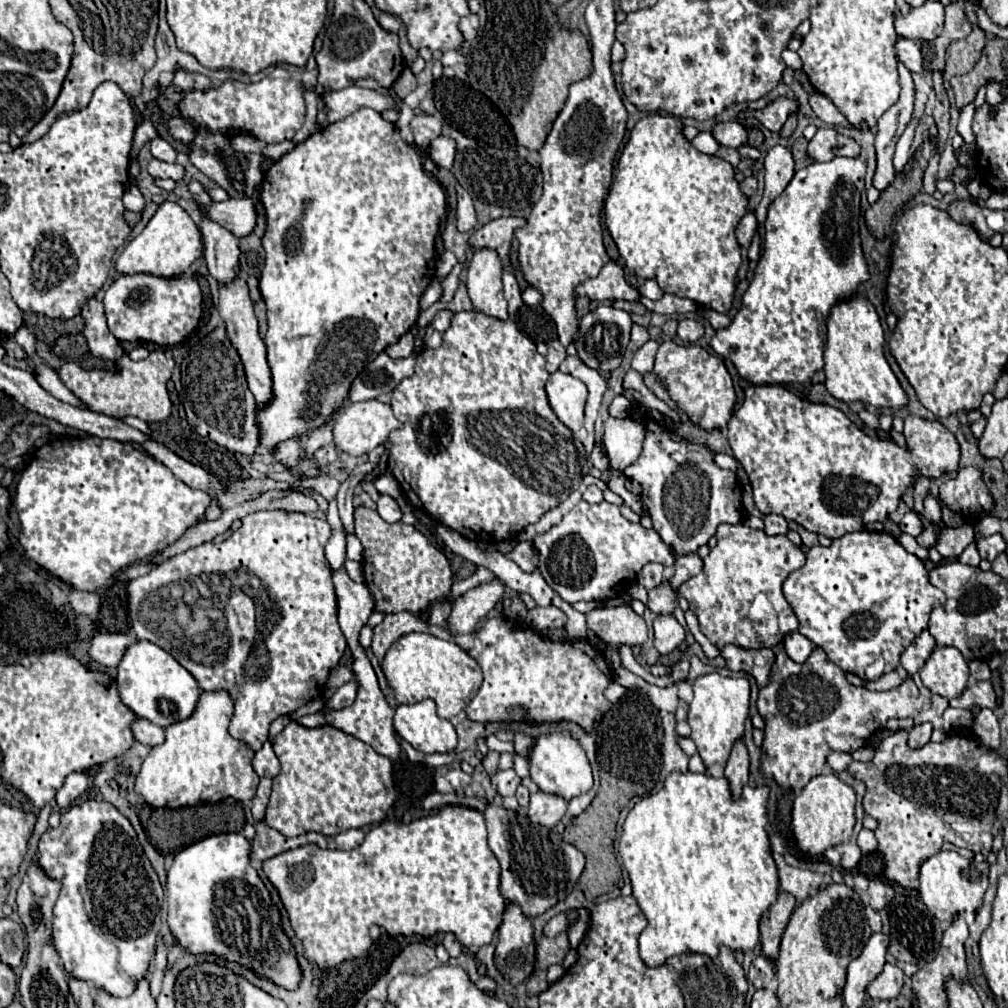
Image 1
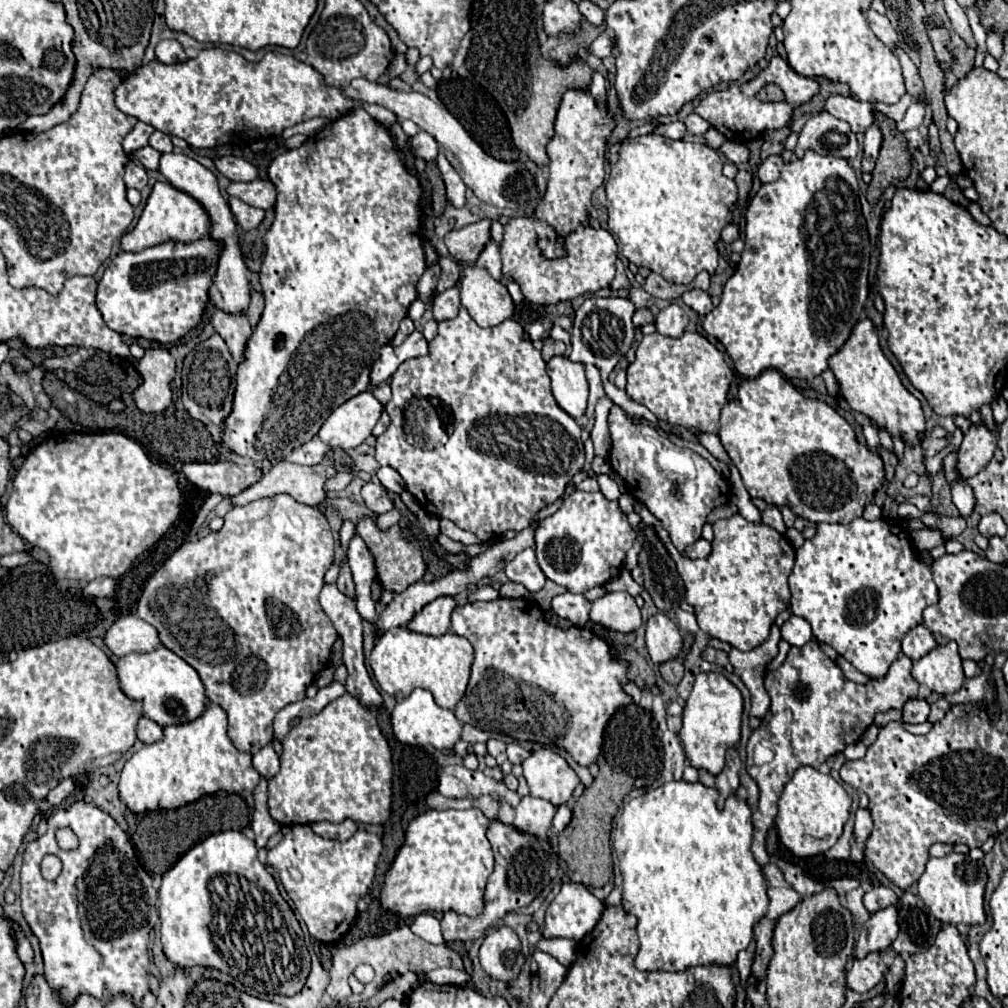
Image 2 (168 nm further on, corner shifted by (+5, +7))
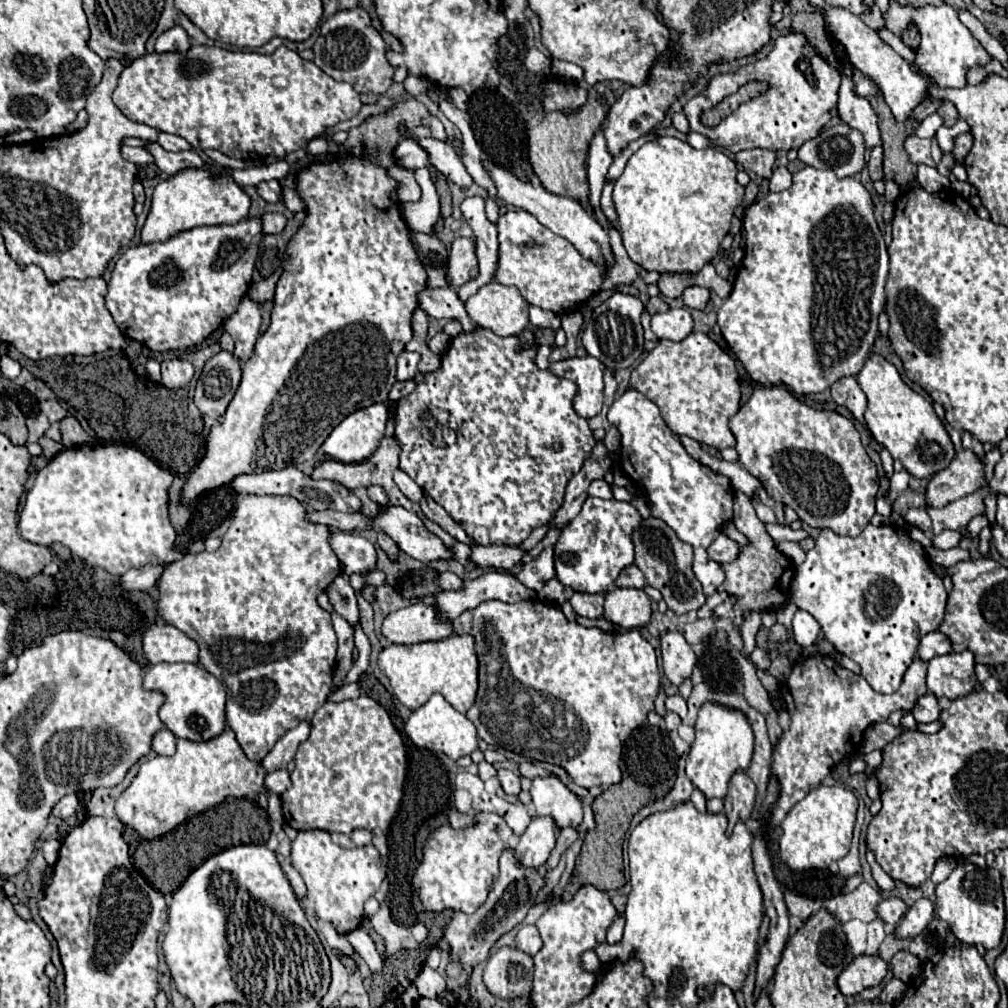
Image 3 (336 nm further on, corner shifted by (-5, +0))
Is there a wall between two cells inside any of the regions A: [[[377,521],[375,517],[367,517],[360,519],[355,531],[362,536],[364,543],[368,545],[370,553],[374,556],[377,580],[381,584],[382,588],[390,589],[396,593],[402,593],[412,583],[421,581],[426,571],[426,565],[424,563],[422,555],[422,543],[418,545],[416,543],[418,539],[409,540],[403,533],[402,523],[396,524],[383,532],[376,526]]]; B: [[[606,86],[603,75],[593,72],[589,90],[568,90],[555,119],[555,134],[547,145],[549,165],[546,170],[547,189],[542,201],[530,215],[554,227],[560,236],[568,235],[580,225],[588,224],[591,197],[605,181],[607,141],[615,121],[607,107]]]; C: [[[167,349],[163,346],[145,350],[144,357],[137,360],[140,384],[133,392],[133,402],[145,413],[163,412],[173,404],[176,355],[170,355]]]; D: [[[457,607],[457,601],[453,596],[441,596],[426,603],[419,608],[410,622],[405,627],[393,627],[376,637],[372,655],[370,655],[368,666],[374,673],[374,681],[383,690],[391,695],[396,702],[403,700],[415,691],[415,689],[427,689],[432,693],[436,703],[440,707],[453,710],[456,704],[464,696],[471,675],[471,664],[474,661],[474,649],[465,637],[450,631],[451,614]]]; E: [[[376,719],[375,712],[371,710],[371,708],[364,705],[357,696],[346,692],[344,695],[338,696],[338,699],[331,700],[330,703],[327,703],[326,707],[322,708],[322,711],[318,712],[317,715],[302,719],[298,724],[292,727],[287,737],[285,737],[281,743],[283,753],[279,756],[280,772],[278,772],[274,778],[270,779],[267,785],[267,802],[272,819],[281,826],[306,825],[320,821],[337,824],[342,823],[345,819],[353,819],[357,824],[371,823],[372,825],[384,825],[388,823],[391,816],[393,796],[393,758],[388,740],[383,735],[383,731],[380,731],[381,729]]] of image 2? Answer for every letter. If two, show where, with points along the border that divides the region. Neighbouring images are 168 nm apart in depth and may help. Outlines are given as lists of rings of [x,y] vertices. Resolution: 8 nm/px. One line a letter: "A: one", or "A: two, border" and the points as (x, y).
A: one
B: two, border (589, 90), (593, 101), (600, 109), (607, 107)
C: one
D: two, border (404, 627), (413, 632), (434, 636), (450, 631)
E: one

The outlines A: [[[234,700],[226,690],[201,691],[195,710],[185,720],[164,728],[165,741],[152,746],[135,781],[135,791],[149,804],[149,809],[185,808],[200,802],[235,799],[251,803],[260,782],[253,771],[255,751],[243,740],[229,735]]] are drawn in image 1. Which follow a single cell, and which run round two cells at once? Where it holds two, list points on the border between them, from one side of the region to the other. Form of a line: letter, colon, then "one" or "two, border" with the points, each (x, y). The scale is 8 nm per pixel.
A: one

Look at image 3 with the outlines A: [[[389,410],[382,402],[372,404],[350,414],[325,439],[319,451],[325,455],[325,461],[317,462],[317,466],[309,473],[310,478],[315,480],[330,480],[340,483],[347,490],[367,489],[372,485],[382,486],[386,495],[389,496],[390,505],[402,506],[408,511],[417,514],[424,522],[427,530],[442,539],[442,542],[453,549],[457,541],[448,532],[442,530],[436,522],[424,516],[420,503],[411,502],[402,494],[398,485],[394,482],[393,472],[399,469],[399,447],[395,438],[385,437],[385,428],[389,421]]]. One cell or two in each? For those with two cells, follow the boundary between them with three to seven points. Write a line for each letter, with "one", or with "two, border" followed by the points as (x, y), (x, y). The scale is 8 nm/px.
A: two, border (384, 436), (377, 447), (361, 461), (343, 462), (333, 458), (326, 458)

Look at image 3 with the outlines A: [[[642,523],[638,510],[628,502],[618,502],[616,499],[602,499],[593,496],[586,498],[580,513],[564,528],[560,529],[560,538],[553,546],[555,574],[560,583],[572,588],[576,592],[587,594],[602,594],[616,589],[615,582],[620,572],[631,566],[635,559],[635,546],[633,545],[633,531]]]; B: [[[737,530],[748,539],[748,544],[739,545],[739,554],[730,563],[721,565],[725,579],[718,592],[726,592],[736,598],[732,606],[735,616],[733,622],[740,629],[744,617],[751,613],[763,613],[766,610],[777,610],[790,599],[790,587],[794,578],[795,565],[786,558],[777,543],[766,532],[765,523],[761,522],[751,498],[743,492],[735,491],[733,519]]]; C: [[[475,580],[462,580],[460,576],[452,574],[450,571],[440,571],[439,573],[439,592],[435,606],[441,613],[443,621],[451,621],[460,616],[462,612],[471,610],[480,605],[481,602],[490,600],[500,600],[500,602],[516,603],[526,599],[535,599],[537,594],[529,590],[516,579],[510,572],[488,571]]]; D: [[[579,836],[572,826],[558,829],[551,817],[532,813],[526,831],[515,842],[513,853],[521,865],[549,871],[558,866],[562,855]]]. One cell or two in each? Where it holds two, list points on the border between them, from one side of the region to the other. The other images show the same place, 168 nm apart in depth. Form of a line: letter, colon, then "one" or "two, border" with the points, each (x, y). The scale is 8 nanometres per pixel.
A: one
B: one
C: two, border (465, 581), (459, 590), (439, 589)
D: two, border (560, 829), (555, 839), (555, 845), (549, 852), (543, 868)

